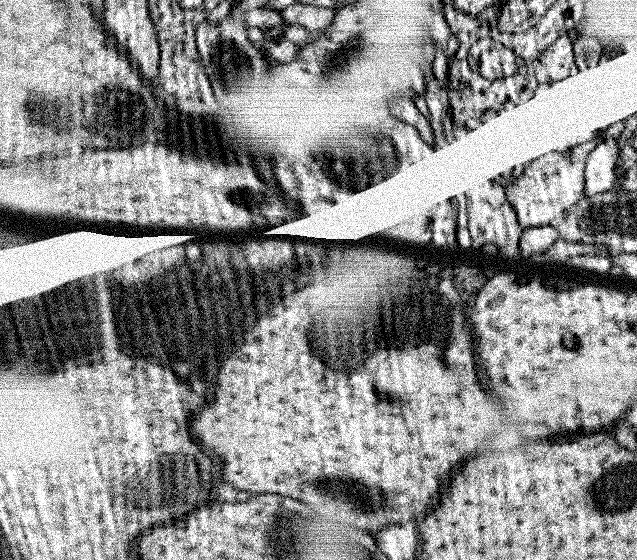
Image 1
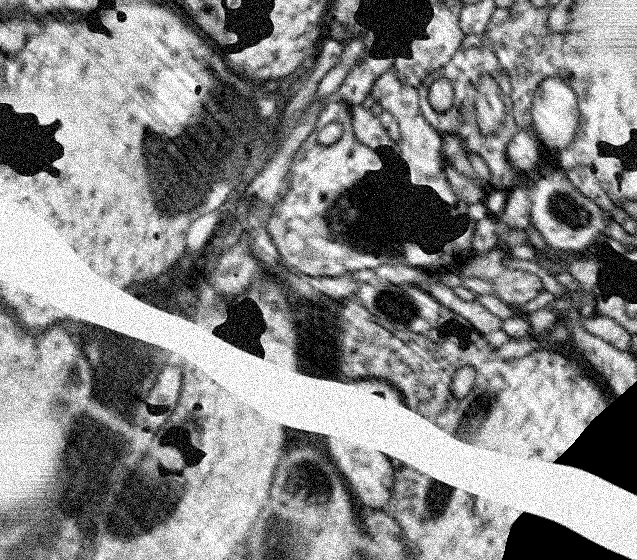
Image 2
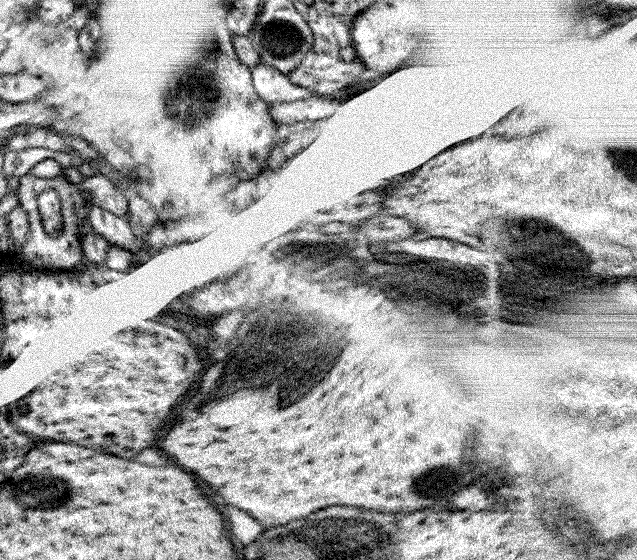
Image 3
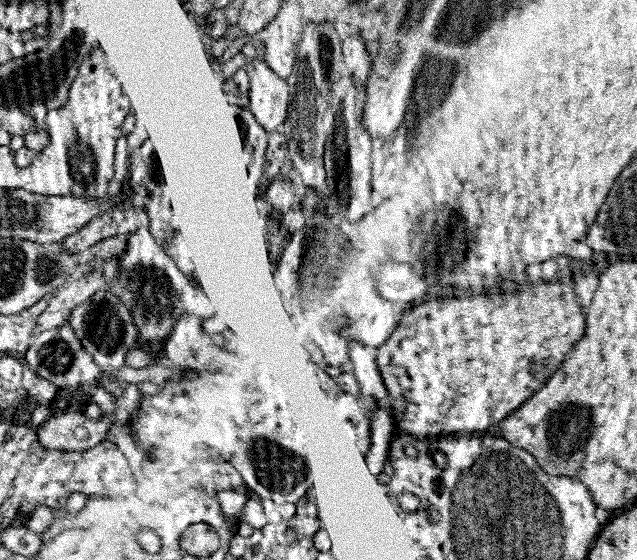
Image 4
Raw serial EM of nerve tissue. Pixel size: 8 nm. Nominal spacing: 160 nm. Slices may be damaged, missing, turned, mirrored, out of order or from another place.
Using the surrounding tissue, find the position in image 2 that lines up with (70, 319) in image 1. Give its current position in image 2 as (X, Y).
(92, 453)

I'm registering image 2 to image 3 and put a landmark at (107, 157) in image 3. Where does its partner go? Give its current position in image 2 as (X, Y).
(376, 88)

